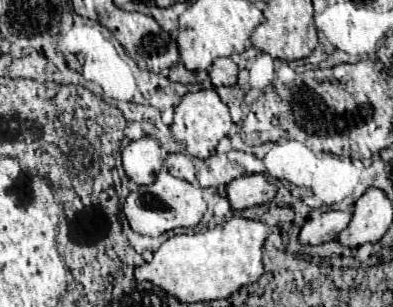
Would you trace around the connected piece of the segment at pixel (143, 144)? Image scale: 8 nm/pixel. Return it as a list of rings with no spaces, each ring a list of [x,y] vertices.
[[[142,136],[136,142],[130,142],[122,150],[122,166],[126,176],[136,184],[150,184],[154,182],[156,174],[162,168],[162,148],[158,140],[150,136]]]

